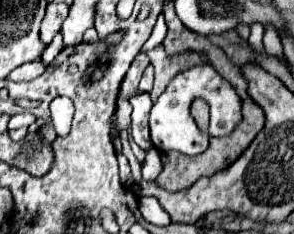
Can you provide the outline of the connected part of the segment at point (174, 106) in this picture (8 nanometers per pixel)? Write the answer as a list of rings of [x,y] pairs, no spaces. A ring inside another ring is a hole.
[[[201,63],[201,65],[195,65],[183,73],[179,73],[171,83],[169,87],[165,89],[165,93],[159,97],[159,101],[153,105],[151,109],[151,141],[153,145],[161,151],[169,151],[169,149],[175,149],[183,155],[195,155],[195,153],[203,153],[207,149],[207,141],[211,137],[223,137],[223,135],[229,135],[235,125],[241,121],[241,99],[237,95],[237,91],[225,81],[219,77],[219,73],[207,65],[207,63]],[[193,99],[205,99],[211,107],[211,125],[207,129],[207,133],[203,133],[195,119],[191,117],[189,113],[189,107],[193,103]]]

